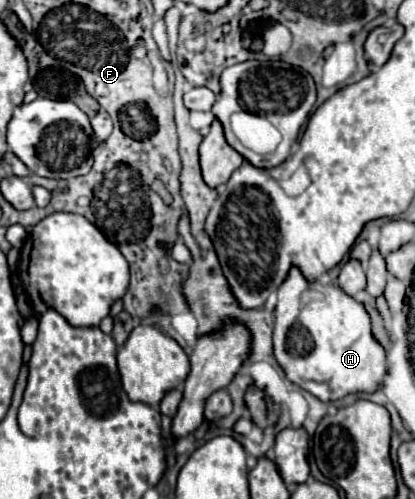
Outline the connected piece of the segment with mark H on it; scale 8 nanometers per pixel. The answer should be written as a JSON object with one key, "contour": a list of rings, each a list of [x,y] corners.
{"contour":[[[292,266],[288,276],[278,288],[278,304],[274,316],[276,316],[274,356],[282,366],[282,370],[286,372],[286,378],[296,386],[300,386],[302,390],[314,394],[322,402],[330,402],[358,392],[372,394],[382,386],[388,374],[386,350],[372,334],[370,314],[366,312],[364,304],[348,296],[340,286],[308,280],[300,272],[300,268]]]}

